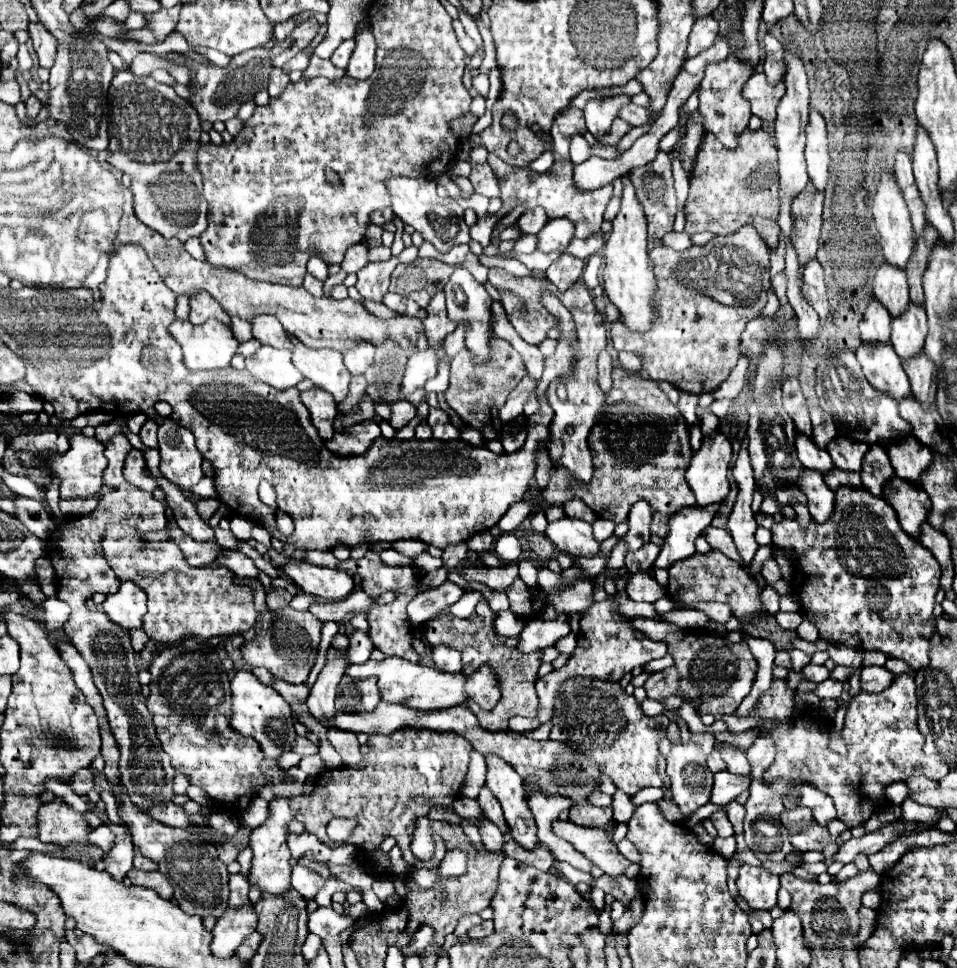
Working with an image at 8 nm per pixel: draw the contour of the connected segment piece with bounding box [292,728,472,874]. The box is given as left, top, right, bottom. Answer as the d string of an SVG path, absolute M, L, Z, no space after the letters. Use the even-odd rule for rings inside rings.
M412 728L390 736L368 736L368 746L370 752L364 756L364 768L334 768L322 772L314 780L314 792L310 796L292 798L292 814L306 826L306 832L316 834L328 848L336 846L336 842L326 836L328 820L336 816L354 818L358 824L348 844L360 846L358 854L370 872L382 874L390 870L390 856L380 848L382 840L388 836L398 842L402 858L414 866L410 852L414 822L418 816L428 816L436 806L450 806L448 797L456 798L460 794L472 746L462 736L436 736L436 732L412 732Z

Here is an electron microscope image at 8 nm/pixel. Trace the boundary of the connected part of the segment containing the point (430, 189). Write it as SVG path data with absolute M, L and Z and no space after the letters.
M390 178L388 190L392 196L394 214L416 232L422 234L426 242L430 242L440 254L446 254L454 244L468 244L468 226L464 224L464 210L452 198L440 198L436 194L434 180L416 180L416 178Z

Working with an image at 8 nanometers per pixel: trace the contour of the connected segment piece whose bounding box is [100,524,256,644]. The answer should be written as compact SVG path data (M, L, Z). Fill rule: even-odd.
M108 524L100 544L118 580L130 580L148 594L148 612L142 628L152 640L160 644L180 642L186 634L198 634L208 640L212 636L240 634L254 626L254 590L234 584L236 576L226 566L212 562L194 568L174 542L166 542L164 548L152 548L138 530L126 524Z

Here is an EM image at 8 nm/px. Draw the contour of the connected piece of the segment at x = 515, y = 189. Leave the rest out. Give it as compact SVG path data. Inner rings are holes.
M490 156L488 164L496 172L500 180L500 192L502 192L502 202L508 210L512 210L518 202L524 202L528 208L542 206L548 214L548 218L570 218L572 224L576 226L576 238L588 238L592 232L598 232L604 221L603 214L612 195L612 186L606 185L593 192L576 192L572 188L572 162L558 162L550 168L546 174L532 174L526 168L510 166L502 162L496 156Z

